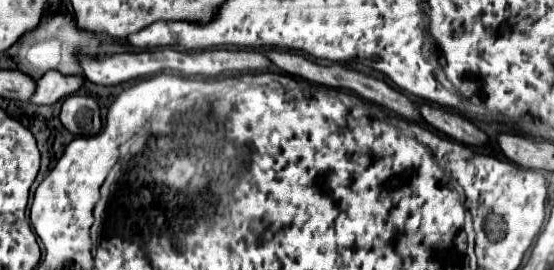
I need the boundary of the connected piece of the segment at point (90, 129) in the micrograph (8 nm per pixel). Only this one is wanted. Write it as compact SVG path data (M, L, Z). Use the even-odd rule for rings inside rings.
M70 95L62 103L60 111L62 125L80 137L96 135L102 129L100 121L100 107L94 97L90 95Z

